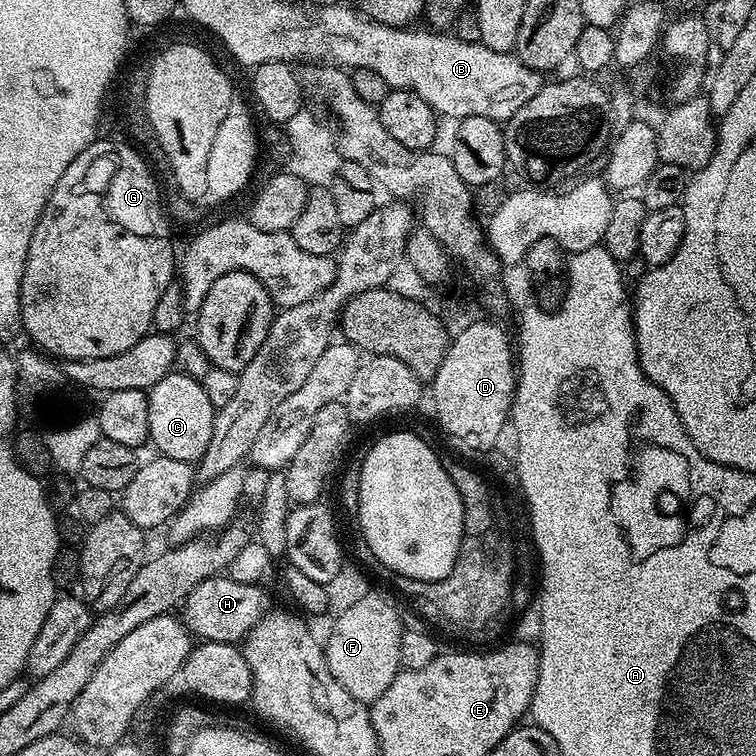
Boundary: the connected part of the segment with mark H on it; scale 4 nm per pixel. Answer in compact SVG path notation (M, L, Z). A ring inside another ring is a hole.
M228 574L206 578L201 584L194 586L194 590L190 590L190 594L184 599L184 627L200 642L209 640L239 645L249 630L269 611L268 596L262 589L260 584L236 582Z

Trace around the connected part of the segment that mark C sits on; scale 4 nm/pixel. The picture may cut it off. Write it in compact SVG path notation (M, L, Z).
M173 370L168 373L166 378L162 378L162 382L158 382L153 388L148 389L148 409L150 410L150 430L148 431L148 438L151 447L156 447L155 451L161 456L169 456L170 458L178 458L178 462L186 462L187 464L195 465L202 458L202 454L206 454L206 446L210 443L210 434L214 434L214 418L218 409L212 405L210 398L206 398L206 390L203 383L194 377L188 377L186 373Z

